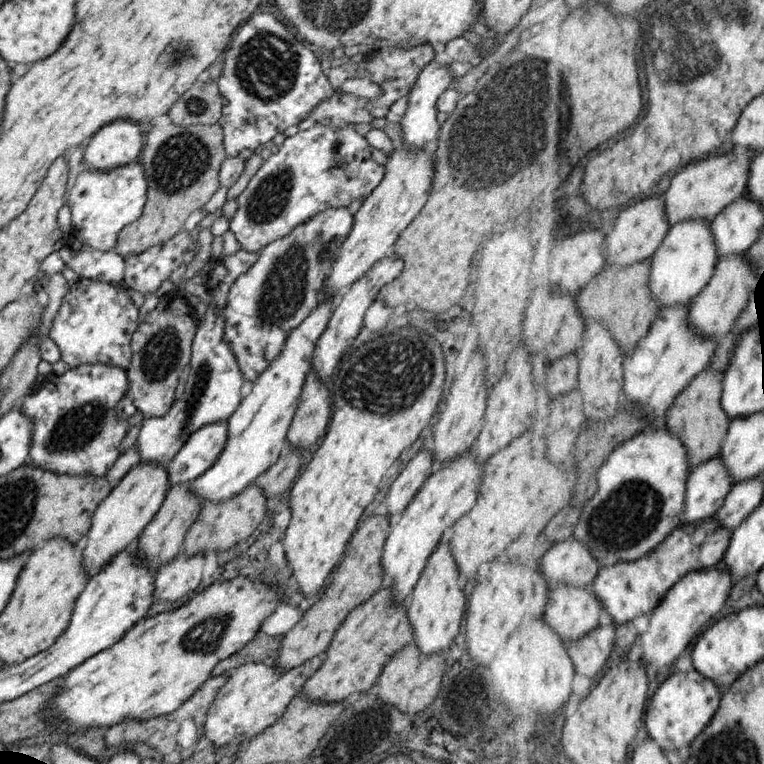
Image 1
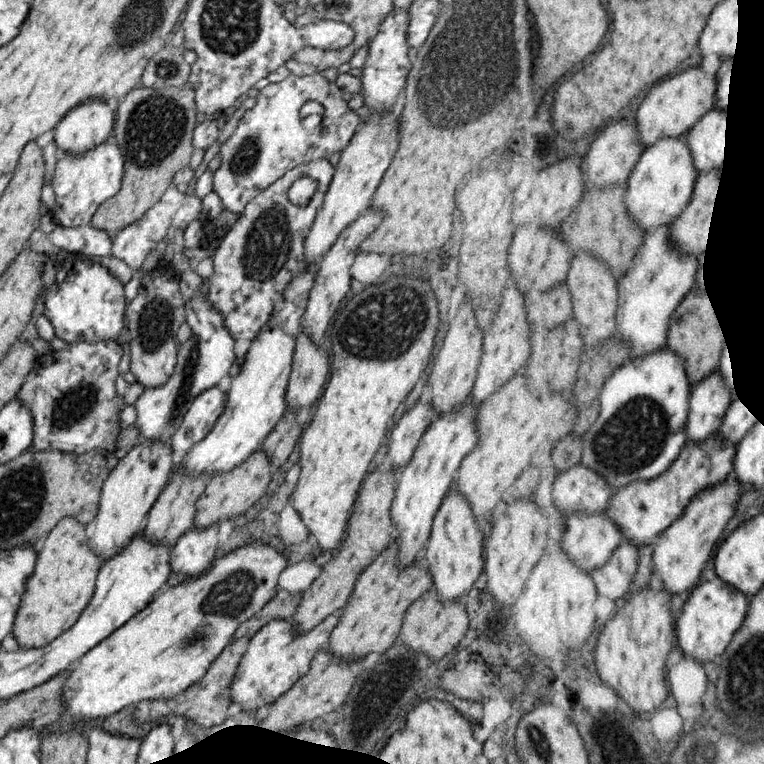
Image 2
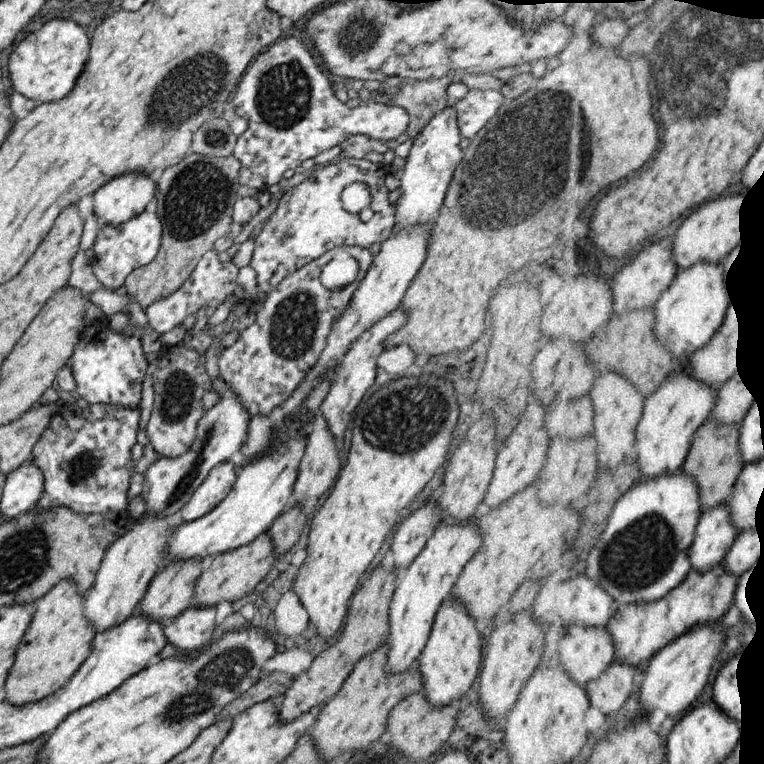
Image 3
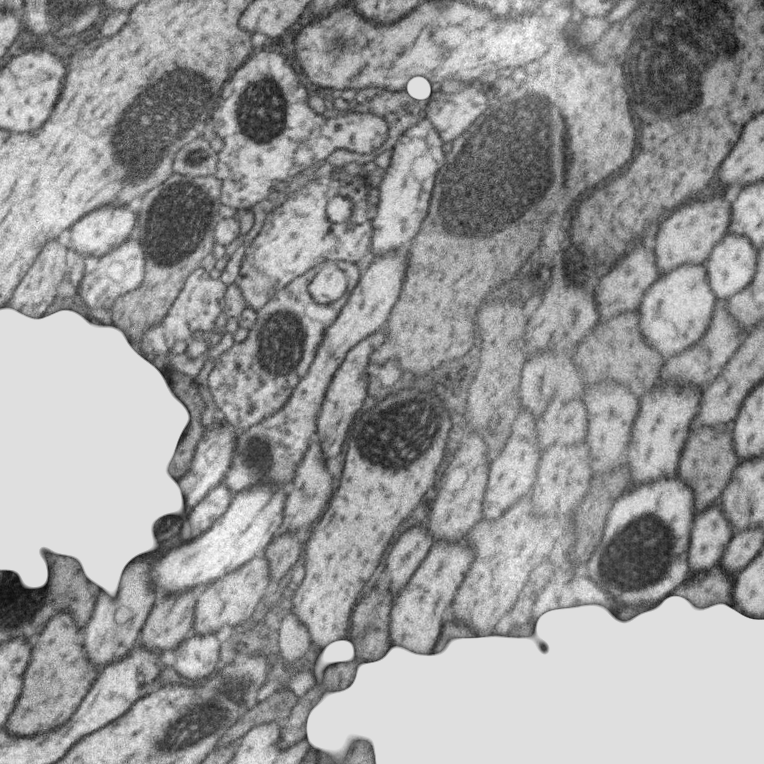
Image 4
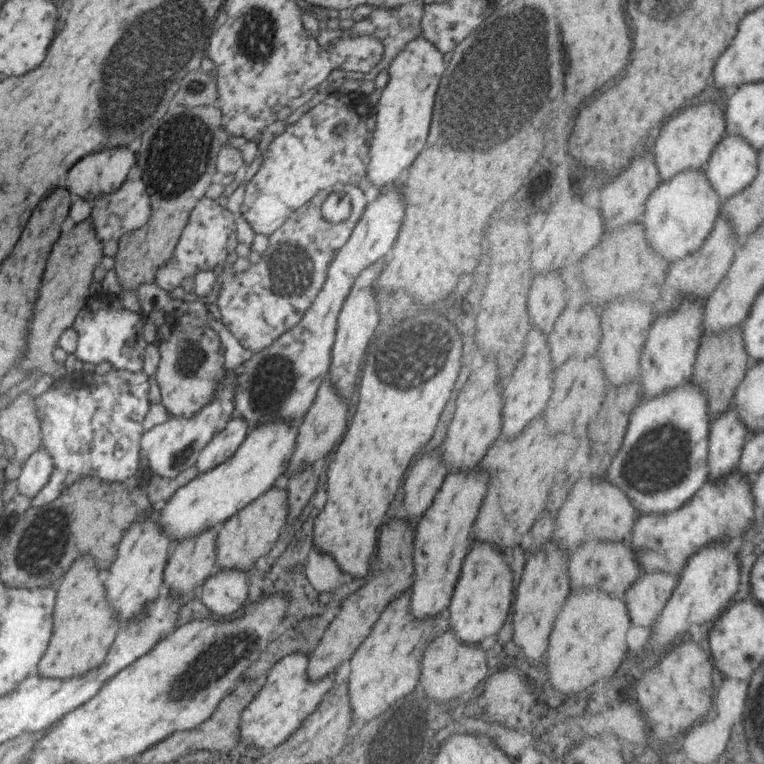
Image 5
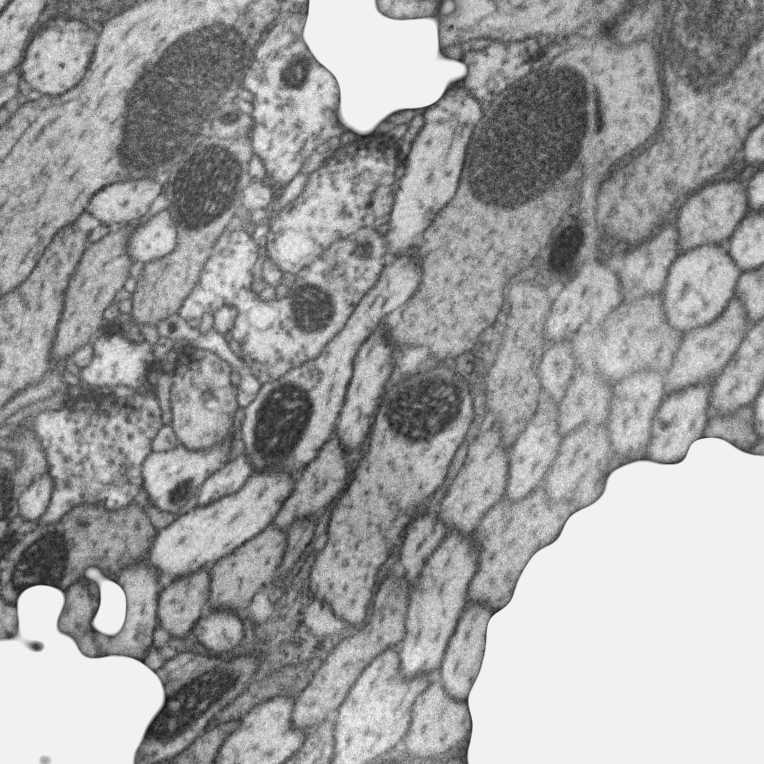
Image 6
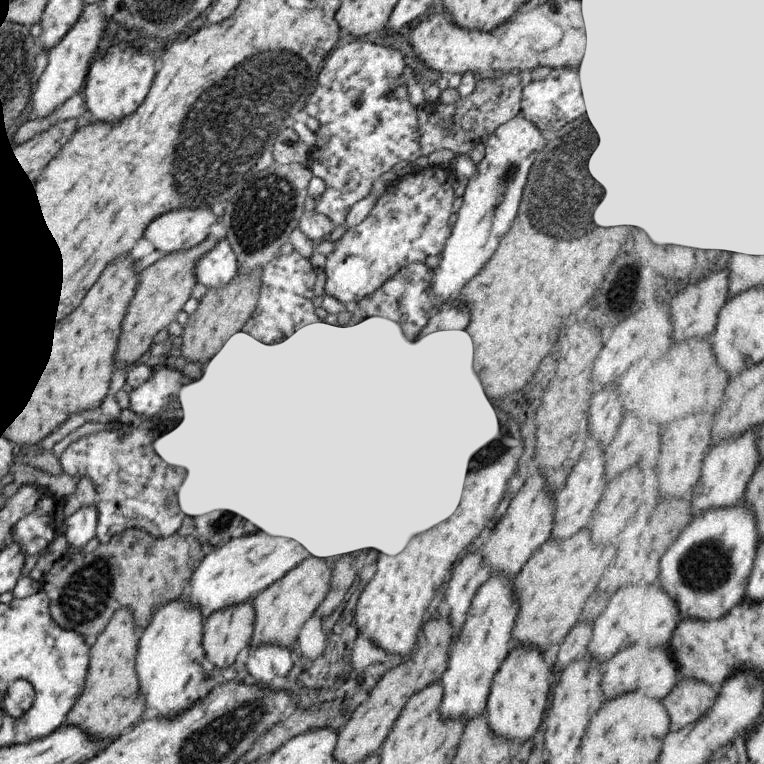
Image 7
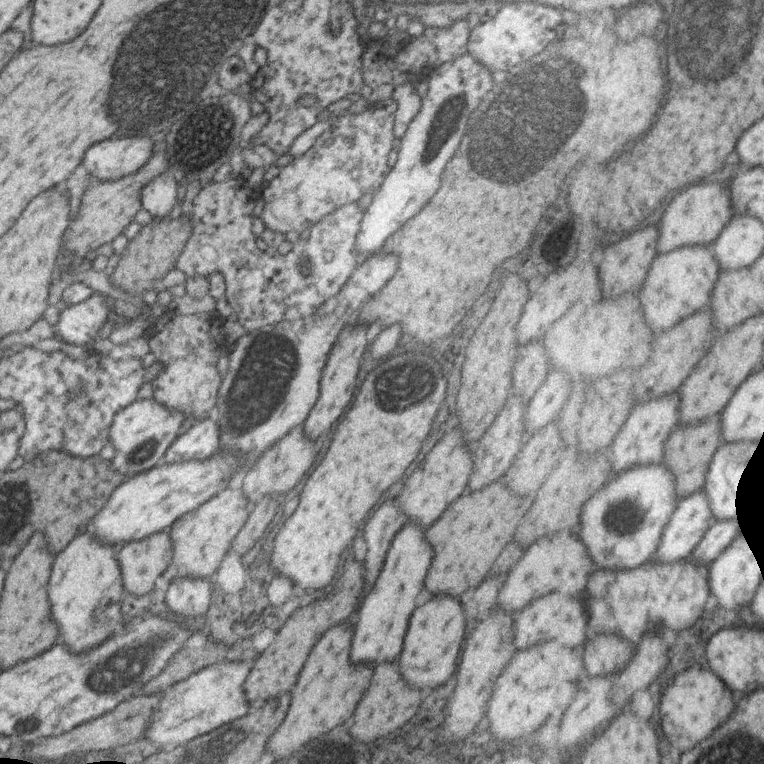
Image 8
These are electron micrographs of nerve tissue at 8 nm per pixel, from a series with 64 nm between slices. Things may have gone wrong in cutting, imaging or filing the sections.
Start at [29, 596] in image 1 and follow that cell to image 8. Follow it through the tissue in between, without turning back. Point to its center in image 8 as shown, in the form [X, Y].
[23, 627]

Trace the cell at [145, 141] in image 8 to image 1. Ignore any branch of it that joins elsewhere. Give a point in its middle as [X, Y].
[120, 143]

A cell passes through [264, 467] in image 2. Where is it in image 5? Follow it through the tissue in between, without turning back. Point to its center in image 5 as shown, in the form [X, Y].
[253, 531]

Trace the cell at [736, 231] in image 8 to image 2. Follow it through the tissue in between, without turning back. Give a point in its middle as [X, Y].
[712, 140]

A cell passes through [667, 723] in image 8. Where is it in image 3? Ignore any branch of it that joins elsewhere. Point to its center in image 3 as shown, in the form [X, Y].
[706, 738]

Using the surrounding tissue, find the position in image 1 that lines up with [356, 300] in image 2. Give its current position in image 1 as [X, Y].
[360, 356]

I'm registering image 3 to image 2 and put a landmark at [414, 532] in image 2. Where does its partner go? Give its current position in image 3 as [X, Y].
[417, 623]

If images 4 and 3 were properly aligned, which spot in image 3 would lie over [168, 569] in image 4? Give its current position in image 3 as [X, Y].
[164, 548]

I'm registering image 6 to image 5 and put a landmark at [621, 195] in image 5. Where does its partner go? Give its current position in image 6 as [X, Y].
[647, 257]

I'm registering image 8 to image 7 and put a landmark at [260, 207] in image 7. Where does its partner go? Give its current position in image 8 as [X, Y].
[202, 133]

